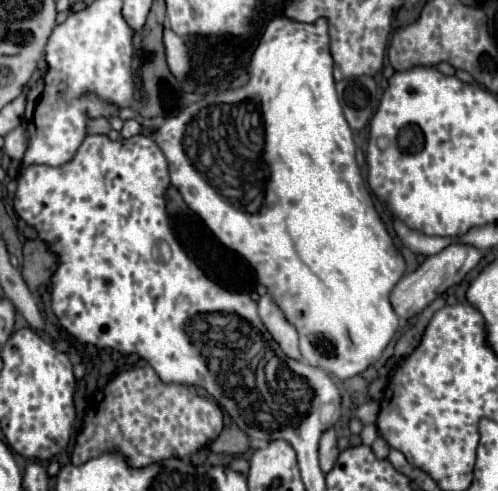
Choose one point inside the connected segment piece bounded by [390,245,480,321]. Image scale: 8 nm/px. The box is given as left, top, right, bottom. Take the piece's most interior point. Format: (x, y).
(415, 290)

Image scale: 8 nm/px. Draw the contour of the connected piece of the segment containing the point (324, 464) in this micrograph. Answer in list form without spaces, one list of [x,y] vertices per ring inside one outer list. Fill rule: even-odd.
[[[328,429],[324,437],[320,439],[320,469],[326,475],[338,459],[338,447],[336,447],[336,433],[334,429]]]

